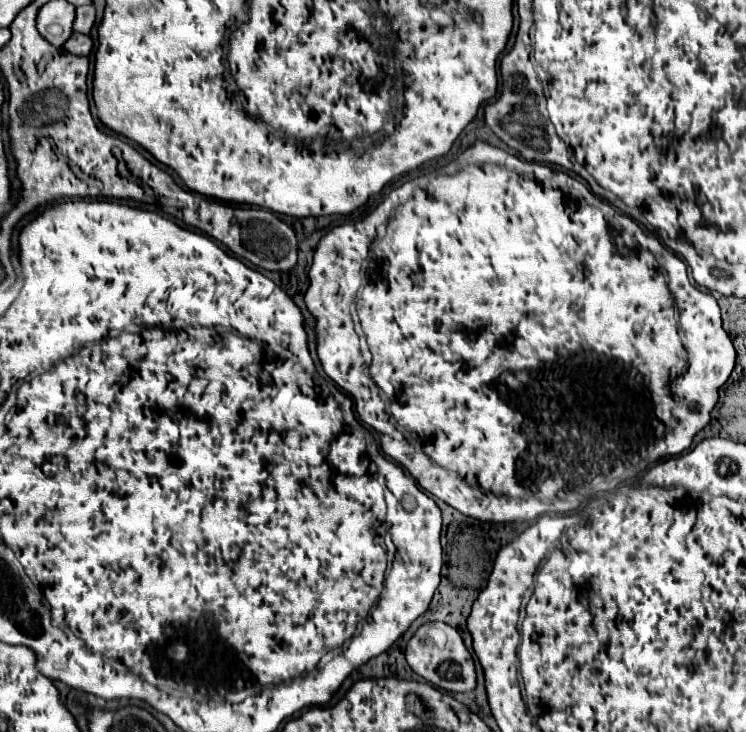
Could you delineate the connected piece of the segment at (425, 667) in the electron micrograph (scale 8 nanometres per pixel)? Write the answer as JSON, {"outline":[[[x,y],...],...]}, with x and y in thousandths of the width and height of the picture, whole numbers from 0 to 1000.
{"outline":[[[594,850],[567,852],[546,877],[543,902],[556,921],[570,926],[575,934],[599,945],[629,945],[637,940],[637,907],[626,891],[621,872],[610,858]]]}

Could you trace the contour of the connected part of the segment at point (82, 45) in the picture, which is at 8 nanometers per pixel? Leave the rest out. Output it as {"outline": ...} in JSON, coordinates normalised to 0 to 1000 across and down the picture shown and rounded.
{"outline":[[[98,46],[98,49],[84,60],[84,66],[87,66],[90,71],[103,74],[103,77],[117,77],[117,74],[122,71],[122,66],[125,66],[125,57],[122,57],[122,52],[114,49],[114,46]]]}

